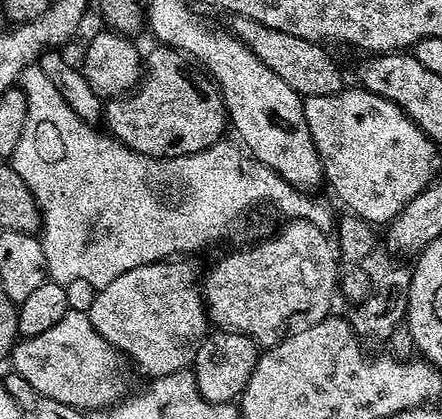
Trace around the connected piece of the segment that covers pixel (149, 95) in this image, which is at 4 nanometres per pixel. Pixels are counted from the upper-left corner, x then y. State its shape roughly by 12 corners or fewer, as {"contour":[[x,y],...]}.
{"contour":[[155,45],[106,100],[111,138],[151,159],[201,153],[229,116],[185,51]]}

